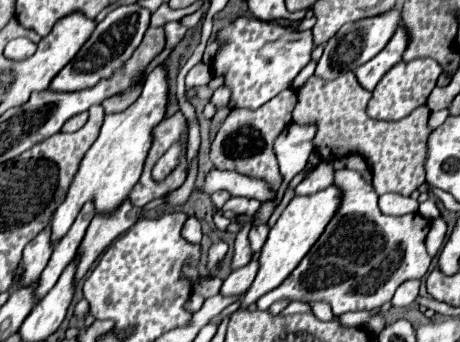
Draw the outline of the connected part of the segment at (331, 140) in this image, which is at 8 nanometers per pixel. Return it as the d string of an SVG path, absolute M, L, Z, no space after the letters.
M344 72L336 80L324 82L316 76L312 76L300 90L298 90L298 104L294 108L294 124L300 126L316 126L316 134L314 134L314 148L320 156L320 160L326 162L334 162L338 158L344 158L348 154L360 154L368 166L372 168L374 174L374 188L378 194L386 194L386 192L398 192L402 196L410 196L414 190L418 190L420 184L424 184L424 156L426 156L426 140L430 136L430 130L426 126L430 110L428 106L424 108L416 108L416 112L412 112L410 116L406 116L400 122L384 122L384 120L372 120L366 112L364 106L370 100L372 92L362 88L354 76L354 72Z

